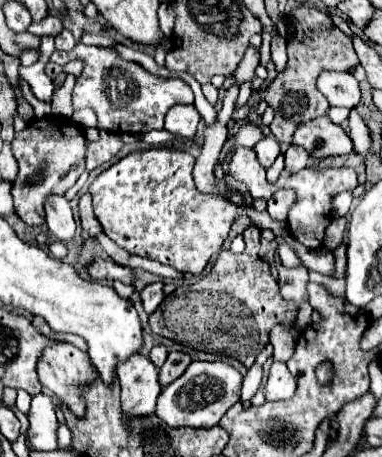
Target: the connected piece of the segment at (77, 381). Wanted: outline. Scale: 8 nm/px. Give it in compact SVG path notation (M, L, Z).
M57 342L53 346L47 346L41 352L41 358L37 362L37 374L39 374L41 384L49 388L57 398L61 398L77 416L85 414L85 402L81 400L81 390L85 388L85 384L91 384L97 376L97 370L87 358L87 352L75 348L69 342Z

